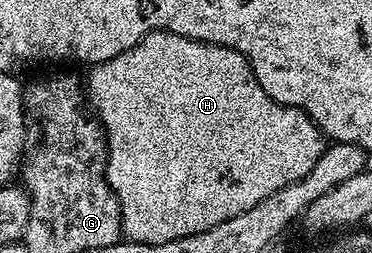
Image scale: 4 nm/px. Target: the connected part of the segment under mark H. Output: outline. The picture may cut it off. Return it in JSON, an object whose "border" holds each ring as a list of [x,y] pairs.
{"border":[[[157,29],[154,33],[148,33],[132,49],[122,51],[109,61],[101,61],[89,77],[86,77],[86,97],[94,110],[95,116],[108,134],[108,186],[116,192],[116,198],[120,200],[120,214],[124,217],[123,232],[136,233],[137,237],[148,237],[156,225],[156,217],[164,213],[182,211],[182,203],[204,203],[204,193],[218,193],[220,191],[220,177],[236,177],[236,161],[244,161],[244,177],[252,177],[252,181],[244,181],[244,205],[260,204],[262,199],[274,195],[282,187],[290,183],[300,181],[318,163],[320,156],[326,148],[325,138],[316,127],[316,122],[302,109],[295,109],[289,105],[279,105],[258,83],[253,75],[252,68],[248,66],[248,58],[244,57],[236,49],[227,49],[225,45],[209,45],[206,41],[191,41],[177,33],[169,33],[167,29]]]}

